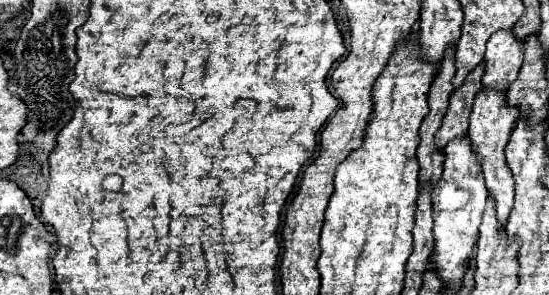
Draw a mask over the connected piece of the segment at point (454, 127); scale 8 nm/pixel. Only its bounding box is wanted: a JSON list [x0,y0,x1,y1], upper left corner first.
[434,63,484,149]

